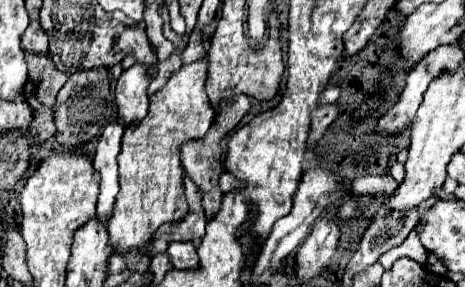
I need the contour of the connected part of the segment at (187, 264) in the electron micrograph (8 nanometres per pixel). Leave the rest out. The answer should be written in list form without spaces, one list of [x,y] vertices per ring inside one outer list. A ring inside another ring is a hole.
[[[172,243],[168,255],[176,269],[196,269],[200,265],[194,243]]]

